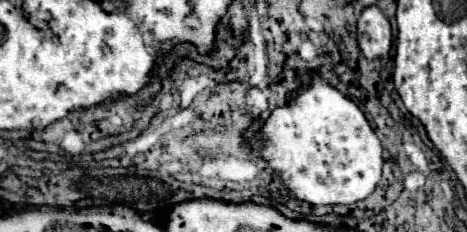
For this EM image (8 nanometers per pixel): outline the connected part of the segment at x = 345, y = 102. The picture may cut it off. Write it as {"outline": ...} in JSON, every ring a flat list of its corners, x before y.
{"outline":[[319,71,311,73,309,87,297,89,295,101,271,113,263,131,257,135,257,139,265,143,263,157,269,161,269,165,275,171,279,171,281,179,291,189,291,193,297,199,313,203,313,205,333,205,333,203,351,205,355,201,369,197,381,179,383,159,381,159,381,143,377,135,367,123,363,111,351,99,343,97,337,89,327,85,319,77]]}

